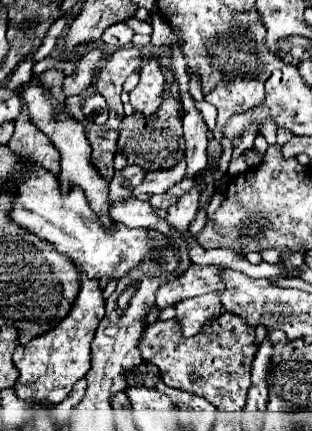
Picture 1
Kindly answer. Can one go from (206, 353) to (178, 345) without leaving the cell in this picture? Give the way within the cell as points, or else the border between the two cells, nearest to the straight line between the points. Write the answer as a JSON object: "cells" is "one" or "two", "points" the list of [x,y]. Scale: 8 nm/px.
{"cells":"one","points":[[192,351]]}

